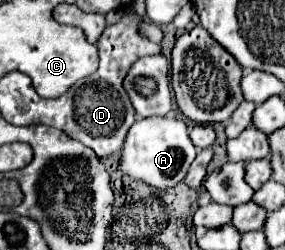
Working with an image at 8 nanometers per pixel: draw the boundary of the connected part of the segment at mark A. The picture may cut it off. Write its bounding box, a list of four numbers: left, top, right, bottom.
[118,117,196,189]

